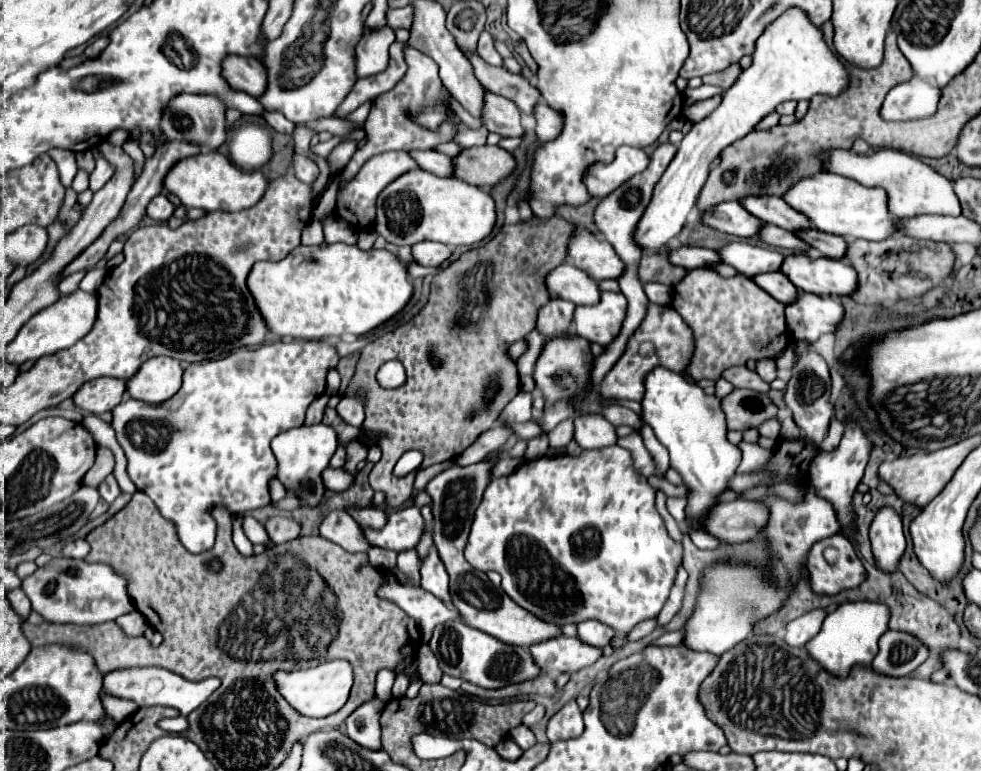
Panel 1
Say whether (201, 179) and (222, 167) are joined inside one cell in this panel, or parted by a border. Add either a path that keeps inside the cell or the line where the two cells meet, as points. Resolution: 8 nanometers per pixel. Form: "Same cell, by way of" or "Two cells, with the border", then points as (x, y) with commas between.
Same cell, by way of (211, 175)

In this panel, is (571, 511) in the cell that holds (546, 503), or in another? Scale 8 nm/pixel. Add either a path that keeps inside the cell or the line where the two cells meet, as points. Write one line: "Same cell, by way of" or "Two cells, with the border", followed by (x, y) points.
Same cell, by way of (558, 507)

